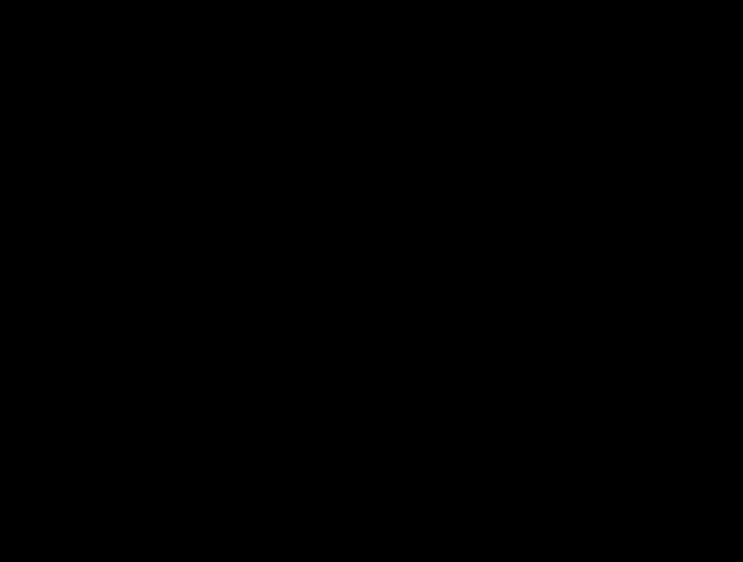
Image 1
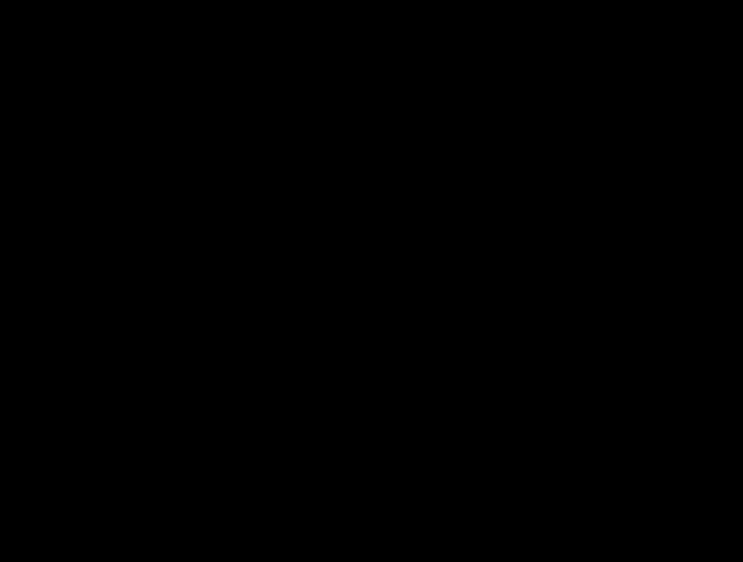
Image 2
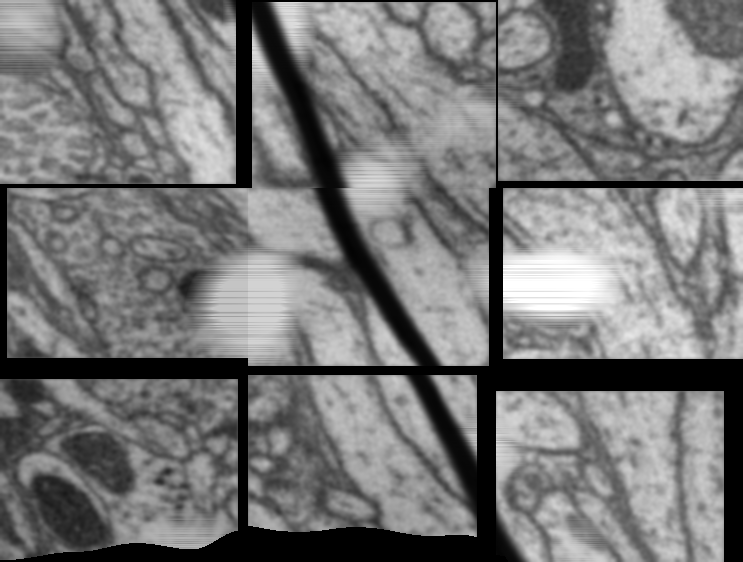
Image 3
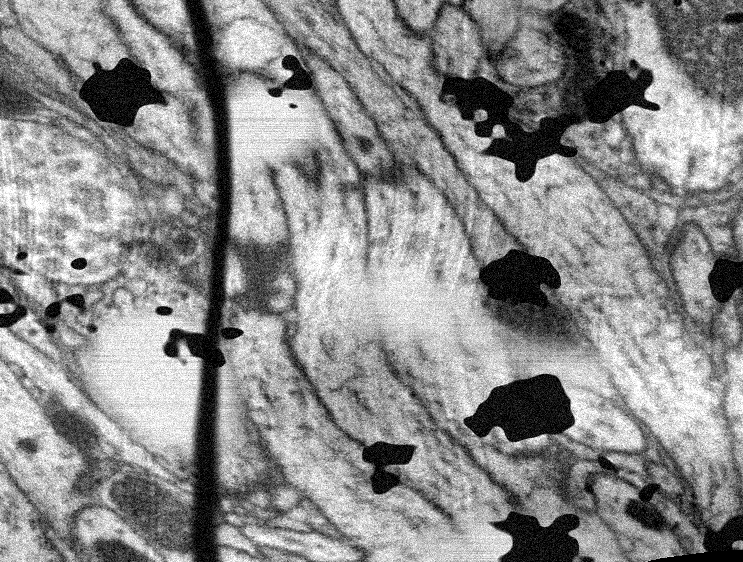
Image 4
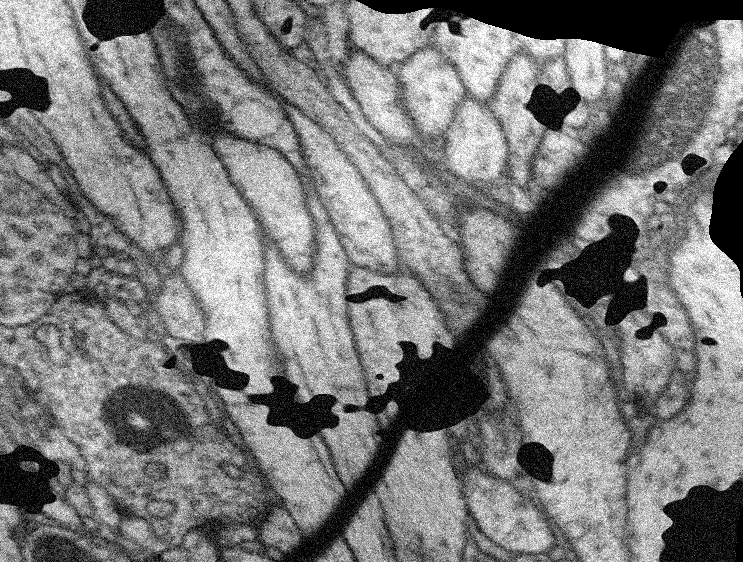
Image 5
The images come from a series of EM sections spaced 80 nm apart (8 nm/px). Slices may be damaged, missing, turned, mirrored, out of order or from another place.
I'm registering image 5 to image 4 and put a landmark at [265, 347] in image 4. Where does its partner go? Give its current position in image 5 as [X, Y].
[264, 383]

